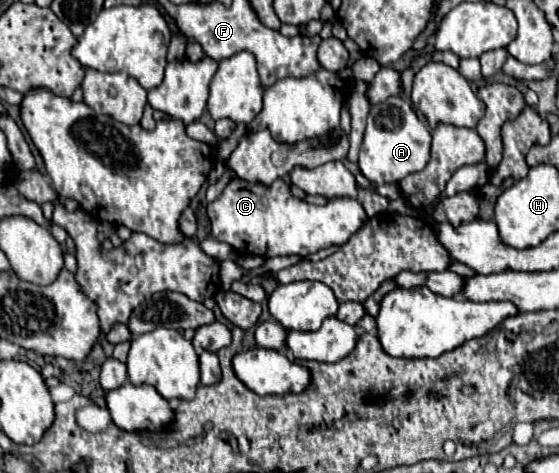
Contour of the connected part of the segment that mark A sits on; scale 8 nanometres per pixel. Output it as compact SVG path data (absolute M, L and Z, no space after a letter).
M388 97L372 107L360 149L358 167L374 183L400 183L410 173L418 173L430 159L430 127L418 119L412 105L402 97Z

